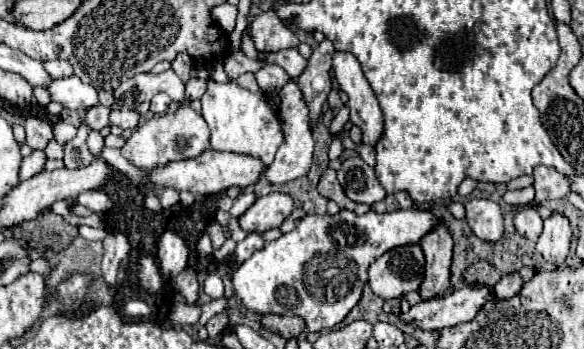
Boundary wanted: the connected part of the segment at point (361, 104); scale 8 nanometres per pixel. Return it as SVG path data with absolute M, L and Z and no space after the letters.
M334 52L332 68L340 88L348 94L348 108L352 124L360 126L364 136L362 142L374 146L380 138L382 128L382 112L378 100L360 68L360 62L352 52Z

